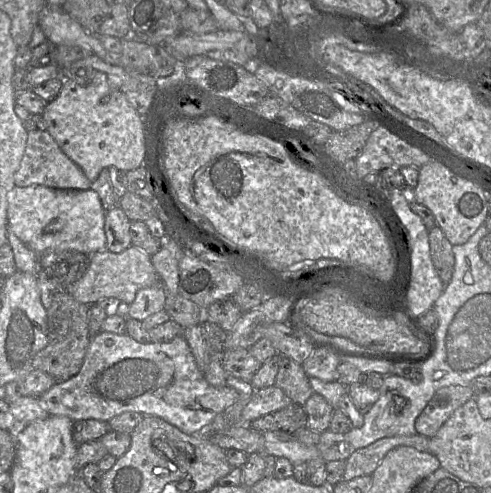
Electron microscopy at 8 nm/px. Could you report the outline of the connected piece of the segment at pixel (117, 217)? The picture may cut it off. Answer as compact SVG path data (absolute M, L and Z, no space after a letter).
M119 205L106 211L105 234L106 249L113 253L121 253L131 246L131 221Z

